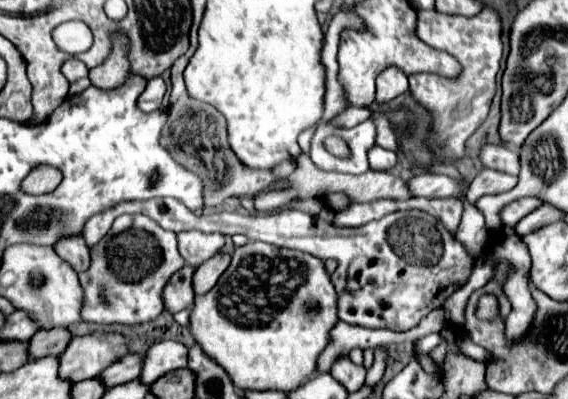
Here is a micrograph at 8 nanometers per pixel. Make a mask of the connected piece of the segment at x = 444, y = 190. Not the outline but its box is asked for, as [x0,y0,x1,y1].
[406,174,468,198]

